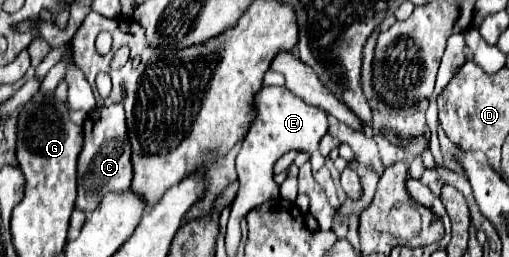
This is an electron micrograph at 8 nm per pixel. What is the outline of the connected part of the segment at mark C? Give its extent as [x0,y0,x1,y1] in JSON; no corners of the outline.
[75,104,133,214]

